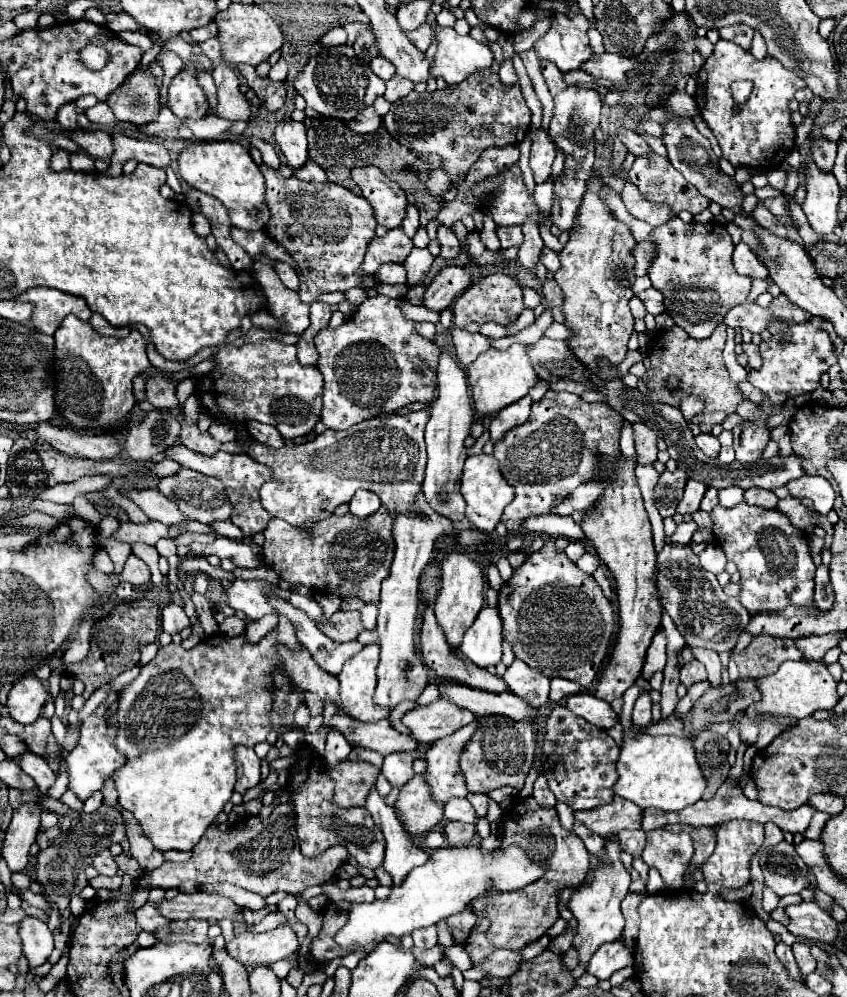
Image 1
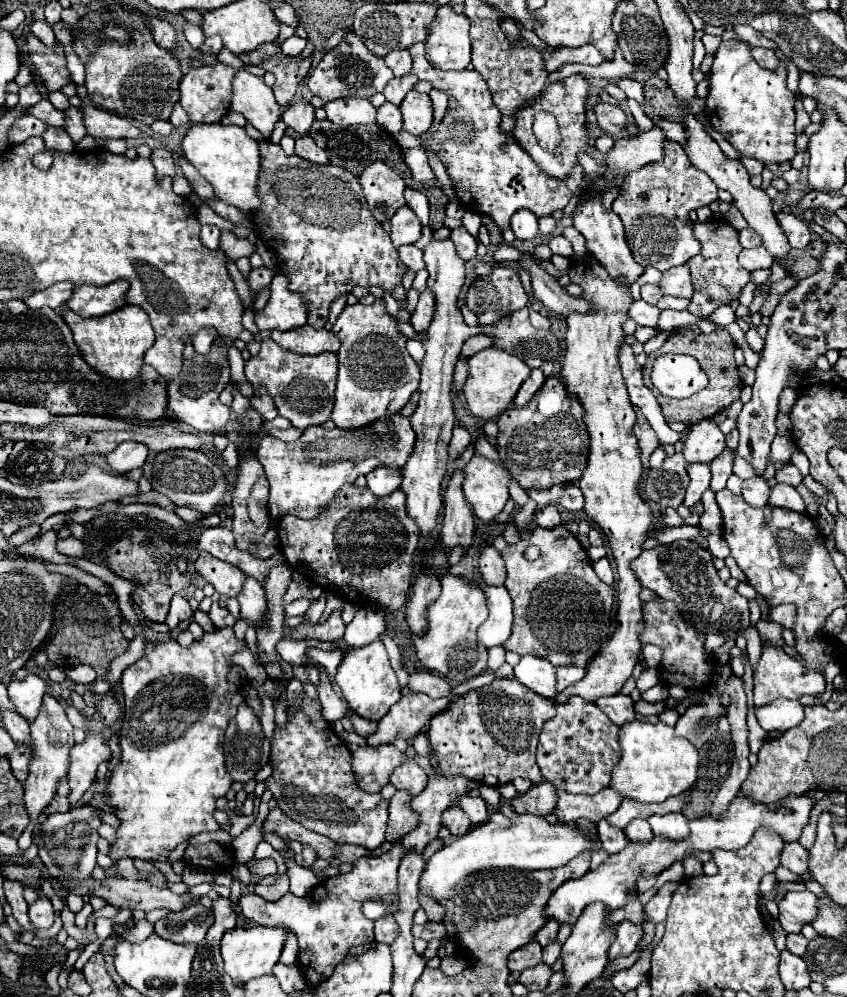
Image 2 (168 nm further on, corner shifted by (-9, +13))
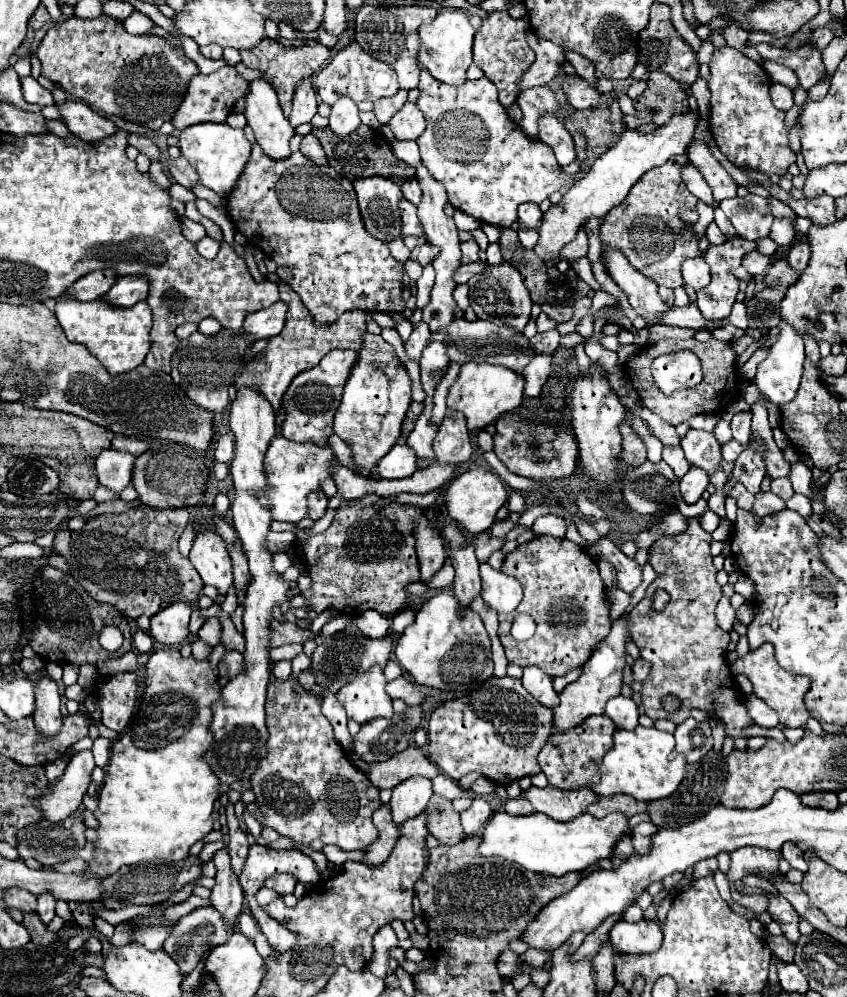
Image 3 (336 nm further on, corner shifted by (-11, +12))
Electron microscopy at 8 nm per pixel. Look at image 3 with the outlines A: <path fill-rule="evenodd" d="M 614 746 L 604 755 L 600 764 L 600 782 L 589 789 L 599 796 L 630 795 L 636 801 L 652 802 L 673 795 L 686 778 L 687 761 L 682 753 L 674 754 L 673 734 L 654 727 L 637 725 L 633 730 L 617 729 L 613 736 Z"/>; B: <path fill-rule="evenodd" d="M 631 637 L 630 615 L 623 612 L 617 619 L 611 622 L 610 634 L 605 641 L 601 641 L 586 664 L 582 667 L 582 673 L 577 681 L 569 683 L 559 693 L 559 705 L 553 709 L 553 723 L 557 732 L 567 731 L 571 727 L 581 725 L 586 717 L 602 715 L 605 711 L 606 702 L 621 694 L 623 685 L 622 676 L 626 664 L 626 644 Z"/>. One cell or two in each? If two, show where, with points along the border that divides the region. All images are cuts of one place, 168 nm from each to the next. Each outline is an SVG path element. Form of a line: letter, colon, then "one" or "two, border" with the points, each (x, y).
A: one
B: one

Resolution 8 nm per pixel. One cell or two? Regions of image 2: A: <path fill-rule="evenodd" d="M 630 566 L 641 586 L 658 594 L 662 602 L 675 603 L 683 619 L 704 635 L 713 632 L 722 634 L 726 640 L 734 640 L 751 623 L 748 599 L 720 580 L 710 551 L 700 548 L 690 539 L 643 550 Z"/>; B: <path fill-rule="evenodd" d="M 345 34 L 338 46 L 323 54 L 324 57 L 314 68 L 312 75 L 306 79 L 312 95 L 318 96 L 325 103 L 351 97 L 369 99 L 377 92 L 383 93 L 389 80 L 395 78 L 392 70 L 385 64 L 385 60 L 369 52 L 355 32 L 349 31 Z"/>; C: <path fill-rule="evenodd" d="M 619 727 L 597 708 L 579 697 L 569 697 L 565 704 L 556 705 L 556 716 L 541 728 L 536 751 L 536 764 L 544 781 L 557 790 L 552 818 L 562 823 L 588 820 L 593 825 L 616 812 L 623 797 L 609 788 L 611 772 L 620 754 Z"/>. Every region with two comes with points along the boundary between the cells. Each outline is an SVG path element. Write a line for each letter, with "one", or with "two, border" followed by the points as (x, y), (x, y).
A: one
B: one
C: two, border (608, 787), (606, 786), (590, 794), (571, 793), (563, 789), (557, 791)

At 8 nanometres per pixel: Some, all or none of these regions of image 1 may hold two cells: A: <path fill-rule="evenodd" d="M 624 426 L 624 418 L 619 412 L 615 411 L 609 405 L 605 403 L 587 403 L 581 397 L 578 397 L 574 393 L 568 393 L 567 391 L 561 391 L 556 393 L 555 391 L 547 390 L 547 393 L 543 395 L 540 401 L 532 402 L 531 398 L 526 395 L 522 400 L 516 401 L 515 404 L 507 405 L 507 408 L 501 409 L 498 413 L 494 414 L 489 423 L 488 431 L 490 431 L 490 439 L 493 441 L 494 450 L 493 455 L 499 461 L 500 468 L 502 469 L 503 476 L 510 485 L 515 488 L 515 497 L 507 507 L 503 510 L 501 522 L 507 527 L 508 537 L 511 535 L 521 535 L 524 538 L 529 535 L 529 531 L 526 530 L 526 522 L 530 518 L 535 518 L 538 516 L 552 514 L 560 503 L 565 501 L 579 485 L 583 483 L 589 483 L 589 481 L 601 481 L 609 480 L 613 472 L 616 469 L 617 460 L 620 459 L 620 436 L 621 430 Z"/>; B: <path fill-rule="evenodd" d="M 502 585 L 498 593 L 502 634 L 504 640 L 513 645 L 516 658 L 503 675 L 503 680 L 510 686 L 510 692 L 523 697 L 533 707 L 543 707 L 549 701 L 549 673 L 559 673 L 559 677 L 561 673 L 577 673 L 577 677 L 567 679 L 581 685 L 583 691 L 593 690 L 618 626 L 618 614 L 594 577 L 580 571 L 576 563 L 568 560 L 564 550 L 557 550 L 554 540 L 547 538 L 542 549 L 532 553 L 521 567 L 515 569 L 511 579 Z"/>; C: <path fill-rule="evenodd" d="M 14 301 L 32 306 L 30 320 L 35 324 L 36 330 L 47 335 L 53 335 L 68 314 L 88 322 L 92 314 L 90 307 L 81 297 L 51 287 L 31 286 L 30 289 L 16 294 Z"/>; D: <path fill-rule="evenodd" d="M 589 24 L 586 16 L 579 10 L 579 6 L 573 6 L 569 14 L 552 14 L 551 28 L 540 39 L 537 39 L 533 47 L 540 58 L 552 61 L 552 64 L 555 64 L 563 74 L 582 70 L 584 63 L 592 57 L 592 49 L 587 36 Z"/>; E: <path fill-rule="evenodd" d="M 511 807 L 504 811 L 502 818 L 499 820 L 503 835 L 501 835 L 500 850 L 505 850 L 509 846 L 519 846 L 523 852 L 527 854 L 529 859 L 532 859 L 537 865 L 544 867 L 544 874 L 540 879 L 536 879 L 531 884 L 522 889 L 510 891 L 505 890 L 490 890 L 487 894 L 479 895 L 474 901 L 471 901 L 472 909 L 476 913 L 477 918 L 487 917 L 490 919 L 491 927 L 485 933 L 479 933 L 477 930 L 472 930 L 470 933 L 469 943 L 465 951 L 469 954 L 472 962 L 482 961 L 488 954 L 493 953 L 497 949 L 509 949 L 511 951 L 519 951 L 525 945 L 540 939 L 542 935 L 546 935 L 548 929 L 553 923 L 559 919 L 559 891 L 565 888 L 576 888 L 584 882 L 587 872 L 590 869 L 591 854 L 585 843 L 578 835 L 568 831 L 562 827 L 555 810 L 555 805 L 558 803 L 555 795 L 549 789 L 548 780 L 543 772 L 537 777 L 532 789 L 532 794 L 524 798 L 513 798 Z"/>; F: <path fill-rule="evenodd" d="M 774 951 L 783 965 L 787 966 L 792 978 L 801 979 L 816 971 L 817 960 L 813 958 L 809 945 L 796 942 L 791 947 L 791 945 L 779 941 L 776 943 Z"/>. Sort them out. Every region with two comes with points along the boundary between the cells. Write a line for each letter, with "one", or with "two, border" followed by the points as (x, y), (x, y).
A: two, border (532, 402), (526, 420), (518, 426), (511, 428), (496, 444)
B: two, border (516, 660), (523, 660), (549, 678)
C: one
D: one
E: two, border (532, 794), (542, 806), (554, 807)
F: two, border (792, 947), (791, 950), (796, 965), (803, 976)

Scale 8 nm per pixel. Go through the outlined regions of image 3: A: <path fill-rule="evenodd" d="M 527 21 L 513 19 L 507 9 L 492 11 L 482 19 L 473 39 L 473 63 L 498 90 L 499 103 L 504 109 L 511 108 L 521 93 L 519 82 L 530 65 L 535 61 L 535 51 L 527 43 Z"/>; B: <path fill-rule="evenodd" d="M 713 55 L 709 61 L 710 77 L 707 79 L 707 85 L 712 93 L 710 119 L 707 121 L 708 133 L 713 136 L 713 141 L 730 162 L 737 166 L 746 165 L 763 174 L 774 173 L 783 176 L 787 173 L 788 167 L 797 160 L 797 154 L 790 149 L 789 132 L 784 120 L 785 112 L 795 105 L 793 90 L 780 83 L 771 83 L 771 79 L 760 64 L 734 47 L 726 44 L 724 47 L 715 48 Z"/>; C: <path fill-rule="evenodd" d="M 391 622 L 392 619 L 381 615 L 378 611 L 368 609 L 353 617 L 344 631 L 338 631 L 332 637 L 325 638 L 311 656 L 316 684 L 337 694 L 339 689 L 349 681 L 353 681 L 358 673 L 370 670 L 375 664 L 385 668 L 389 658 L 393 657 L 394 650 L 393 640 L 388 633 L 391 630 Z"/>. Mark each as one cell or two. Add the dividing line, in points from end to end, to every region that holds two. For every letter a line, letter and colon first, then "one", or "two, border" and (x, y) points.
A: one
B: two, border (772, 83), (768, 89), (770, 100), (784, 112)
C: two, border (352, 620), (356, 628), (365, 636), (370, 638), (388, 636)

